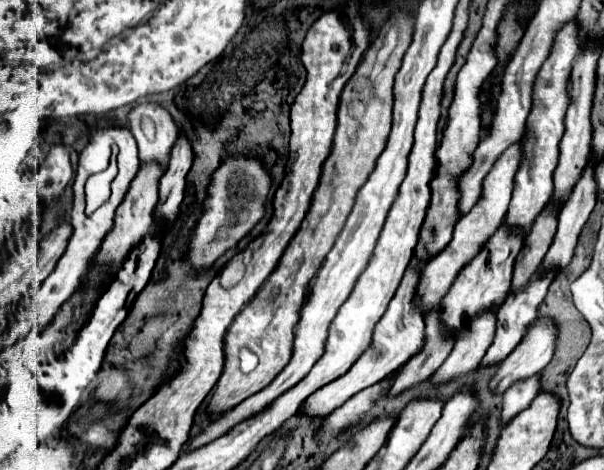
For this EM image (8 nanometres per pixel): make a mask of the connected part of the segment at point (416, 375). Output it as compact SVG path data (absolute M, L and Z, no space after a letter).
M435 311L435 315L431 315L431 319L425 319L425 327L427 327L427 347L423 349L423 353L415 355L415 359L411 359L411 363L403 365L399 379L395 379L391 395L401 395L403 391L411 389L413 385L419 385L421 381L429 379L439 367L441 363L447 359L447 355L451 353L451 343L443 343L443 339L439 339L439 319L437 319L439 311Z

